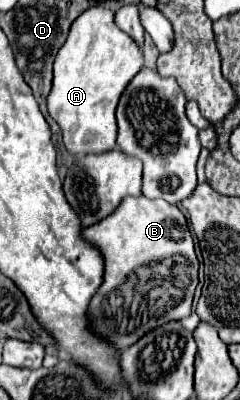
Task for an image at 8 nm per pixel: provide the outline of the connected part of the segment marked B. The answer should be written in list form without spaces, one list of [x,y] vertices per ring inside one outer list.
[[[145,196],[125,198],[117,212],[109,214],[99,224],[83,228],[83,240],[97,246],[105,260],[103,284],[87,308],[89,332],[103,338],[117,354],[135,344],[145,332],[173,320],[183,320],[191,314],[193,284],[197,284],[197,256],[187,220],[177,206],[171,206],[165,200],[149,200]]]

